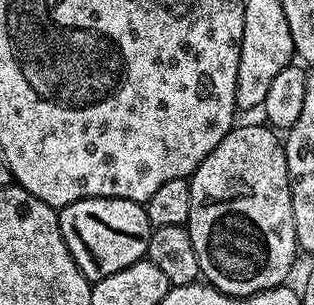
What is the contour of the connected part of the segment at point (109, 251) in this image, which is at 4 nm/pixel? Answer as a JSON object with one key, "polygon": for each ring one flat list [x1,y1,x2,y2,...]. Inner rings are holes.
{"polygon":[[93,196,60,209,61,233,67,242,71,258,90,282,107,278,115,270,123,270,146,259,149,251,151,225,142,205,134,200,108,200]]}

